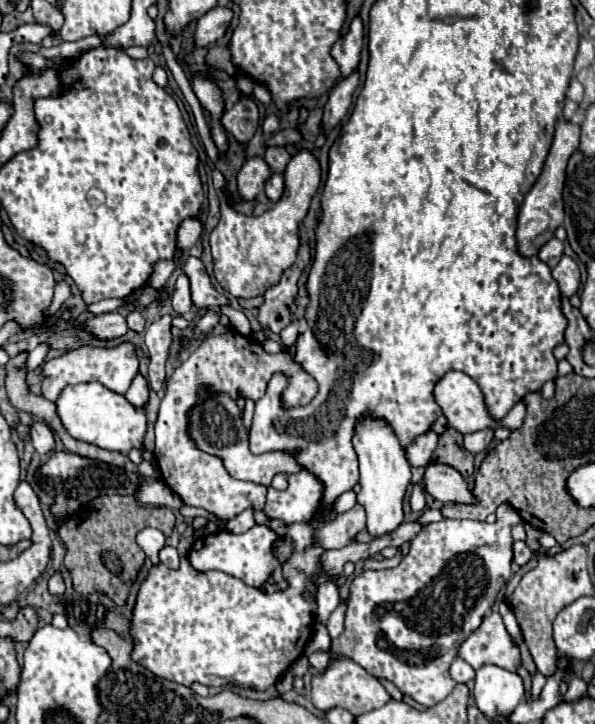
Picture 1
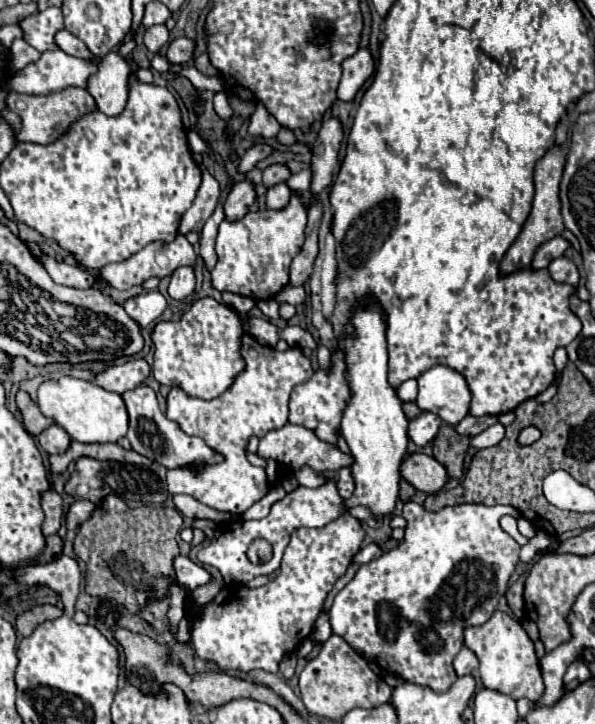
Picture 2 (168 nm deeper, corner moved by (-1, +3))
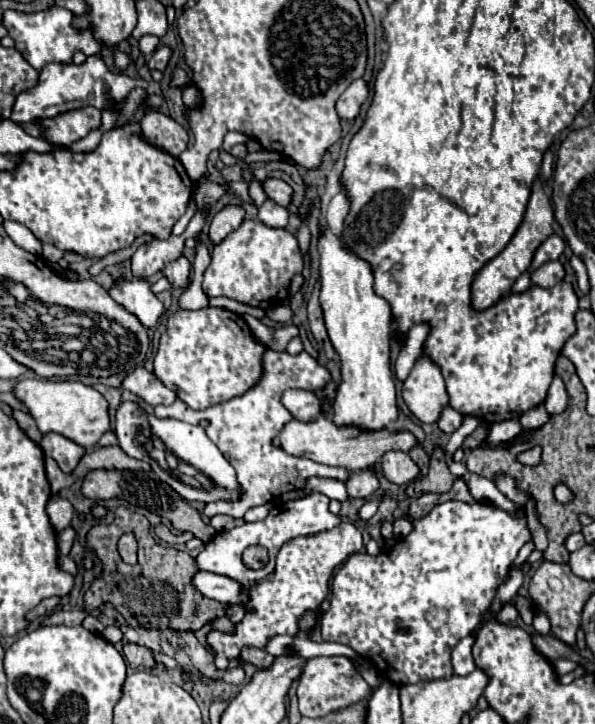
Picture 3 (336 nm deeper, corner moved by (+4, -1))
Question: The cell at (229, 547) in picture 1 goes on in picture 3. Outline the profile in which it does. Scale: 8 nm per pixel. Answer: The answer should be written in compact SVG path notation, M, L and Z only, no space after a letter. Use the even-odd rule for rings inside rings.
M307 494L303 498L289 500L289 502L283 502L279 506L273 506L273 510L269 512L269 516L265 520L261 520L261 522L241 524L241 526L235 526L233 530L217 532L211 538L211 542L207 542L205 548L199 552L199 556L195 558L195 562L197 562L199 570L221 574L221 576L227 576L227 578L233 578L233 580L241 582L243 586L251 586L255 582L265 580L269 574L273 574L275 556L277 556L279 548L285 542L289 542L291 538L295 538L299 534L317 534L317 532L331 530L331 528L335 528L339 524L341 524L341 516L333 514L329 510L329 498L325 494ZM251 544L259 544L259 546L265 546L269 550L269 564L263 570L249 570L241 562L241 552L247 546L251 546Z

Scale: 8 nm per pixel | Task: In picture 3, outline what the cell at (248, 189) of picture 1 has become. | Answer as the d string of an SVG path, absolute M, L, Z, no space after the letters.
M227 204L219 212L213 214L209 224L209 240L213 244L221 242L227 234L231 234L245 218L245 210L239 204Z

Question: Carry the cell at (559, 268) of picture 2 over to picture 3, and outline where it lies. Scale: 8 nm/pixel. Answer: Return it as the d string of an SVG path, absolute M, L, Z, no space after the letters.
M545 262L541 268L537 268L531 274L531 282L541 288L551 288L557 282L561 282L563 278L565 278L565 270L563 270L561 262Z

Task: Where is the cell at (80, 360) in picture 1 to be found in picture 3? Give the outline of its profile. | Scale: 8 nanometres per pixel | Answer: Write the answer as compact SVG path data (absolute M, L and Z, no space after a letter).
M143 366L135 368L129 376L125 376L121 382L121 388L131 390L133 394L141 396L145 402L149 402L153 406L171 404L177 398L177 394L173 390L163 386L161 380L153 372L147 372Z

